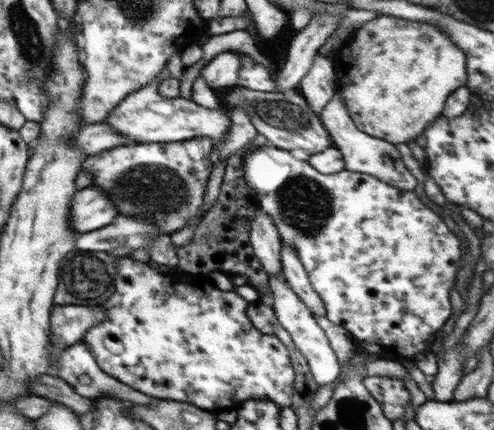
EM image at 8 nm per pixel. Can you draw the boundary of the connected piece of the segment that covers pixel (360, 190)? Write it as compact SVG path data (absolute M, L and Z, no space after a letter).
M257 146L251 148L243 158L245 182L254 189L261 208L273 221L278 229L281 242L289 244L297 251L298 258L305 268L312 288L320 295L325 303L327 315L334 324L342 326L352 338L358 338L362 344L366 344L368 350L378 353L378 346L382 348L400 348L410 350L408 356L415 356L419 352L426 351L430 341L441 331L446 320L451 316L450 289L456 282L456 263L460 260L461 241L452 233L442 217L426 207L420 197L414 191L401 191L399 188L386 184L383 180L361 172L342 170L334 174L325 175L315 170L308 161L296 159L290 151L272 146Z

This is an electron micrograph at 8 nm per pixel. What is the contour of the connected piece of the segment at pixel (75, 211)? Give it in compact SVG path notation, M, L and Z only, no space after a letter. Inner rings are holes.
M91 185L76 192L72 202L72 225L76 234L104 228L117 216L112 196L105 189Z

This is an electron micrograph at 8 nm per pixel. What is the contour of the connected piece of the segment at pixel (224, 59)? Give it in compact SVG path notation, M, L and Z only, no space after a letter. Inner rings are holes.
M226 51L216 55L205 64L201 76L213 90L234 87L240 80L242 60L237 53Z

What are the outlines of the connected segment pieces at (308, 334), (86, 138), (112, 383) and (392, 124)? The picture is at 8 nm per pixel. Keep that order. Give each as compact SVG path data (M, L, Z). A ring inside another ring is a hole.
M277 276L269 277L269 287L272 291L272 308L275 312L278 322L288 331L294 345L298 351L301 352L307 361L310 373L309 375L314 378L319 386L328 384L337 380L340 375L341 365L338 363L338 357L330 342L326 337L326 333L317 323L316 317L311 313L311 310L305 305L305 302L295 293L295 291L289 287L284 276L278 278Z
M106 122L86 125L73 140L81 147L81 151L88 153L89 156L131 144L131 140L114 131Z
M83 340L70 345L65 354L61 356L61 374L62 379L77 394L88 399L96 400L98 397L110 395L122 398L122 401L140 404L140 406L148 406L154 402L154 398L106 375L98 367L92 352Z
M382 15L374 20L369 20L365 25L362 25L353 35L353 37L345 44L343 51L338 58L339 73L336 79L336 91L341 94L341 97L346 103L348 112L356 125L368 136L374 136L376 139L385 140L386 142L395 144L407 144L409 140L415 140L418 136L424 134L427 126L438 118L441 118L446 98L456 90L464 86L467 81L466 68L466 53L454 44L454 41L443 33L436 25L424 22L401 19L395 16Z

